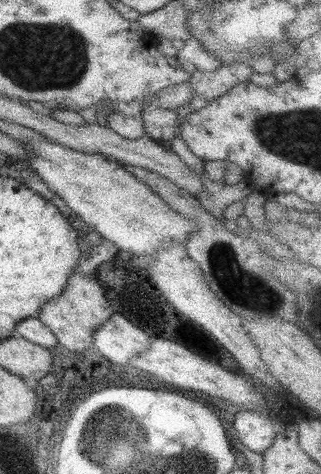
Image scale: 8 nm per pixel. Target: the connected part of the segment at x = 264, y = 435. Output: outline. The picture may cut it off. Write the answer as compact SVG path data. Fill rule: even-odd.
M240 410L234 418L233 426L240 442L258 454L263 454L264 450L268 450L277 435L266 414L249 410Z

